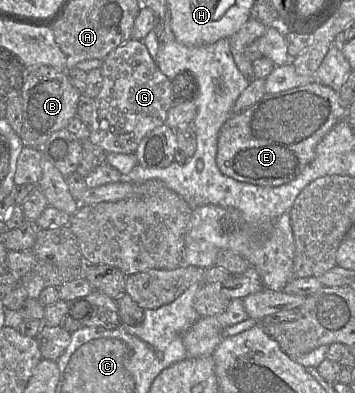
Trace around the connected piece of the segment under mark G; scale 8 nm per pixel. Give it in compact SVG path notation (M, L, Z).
M130 39L109 52L102 60L100 70L102 88L94 98L88 139L107 153L134 153L147 133L165 124L168 110L173 105L171 80L159 70L146 46L135 39Z

